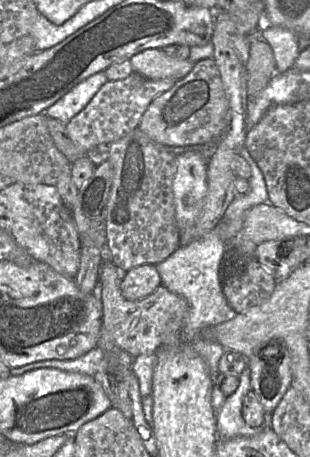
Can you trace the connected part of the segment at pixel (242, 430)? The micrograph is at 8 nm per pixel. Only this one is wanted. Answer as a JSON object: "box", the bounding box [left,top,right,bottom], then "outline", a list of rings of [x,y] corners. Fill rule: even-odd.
{"box":[217,369,264,440],"outline":[[[245,369],[239,376],[237,390],[226,398],[217,413],[218,440],[228,440],[237,437],[250,437],[262,432],[264,428],[249,427],[242,417],[242,405],[245,395],[251,390],[250,372]]]}

